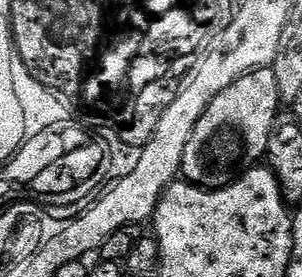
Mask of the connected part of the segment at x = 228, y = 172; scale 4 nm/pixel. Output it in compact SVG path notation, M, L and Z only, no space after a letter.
M273 68L254 69L224 87L224 91L220 91L220 95L208 103L204 115L200 115L192 131L192 139L188 139L188 147L184 147L181 176L190 184L200 185L204 189L223 189L237 181L247 169L255 168L265 158L270 137L279 120L278 108L280 102Z

